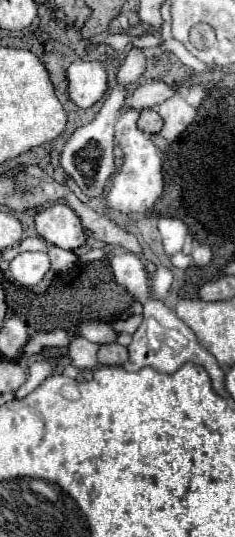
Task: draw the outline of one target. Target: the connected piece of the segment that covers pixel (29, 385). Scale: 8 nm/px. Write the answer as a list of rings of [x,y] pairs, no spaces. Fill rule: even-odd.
[[[36,361],[36,363],[32,363],[30,369],[28,369],[28,381],[16,391],[16,397],[22,399],[22,397],[26,397],[28,393],[32,393],[38,385],[42,385],[42,381],[44,381],[50,373],[54,373],[54,369],[56,369],[56,365],[54,365],[52,361]]]

